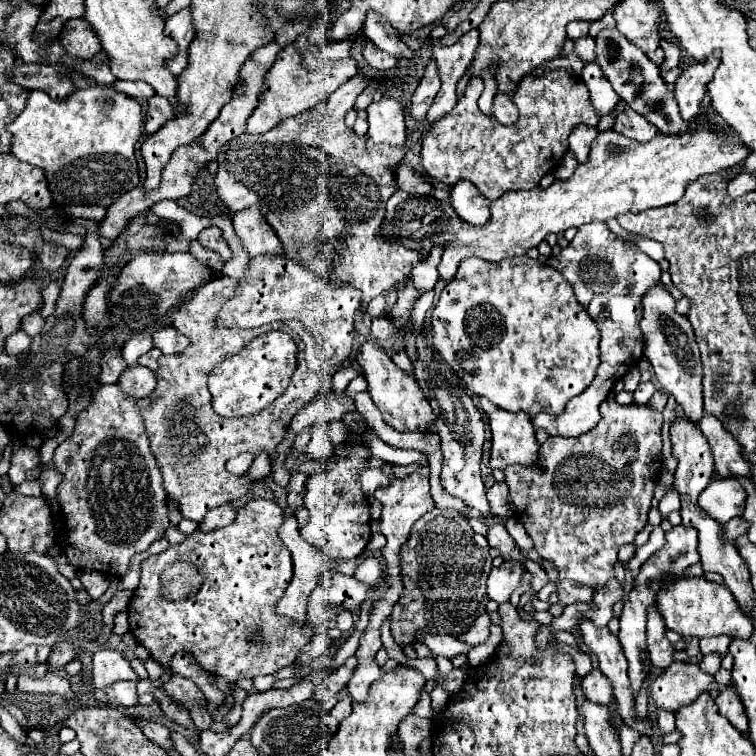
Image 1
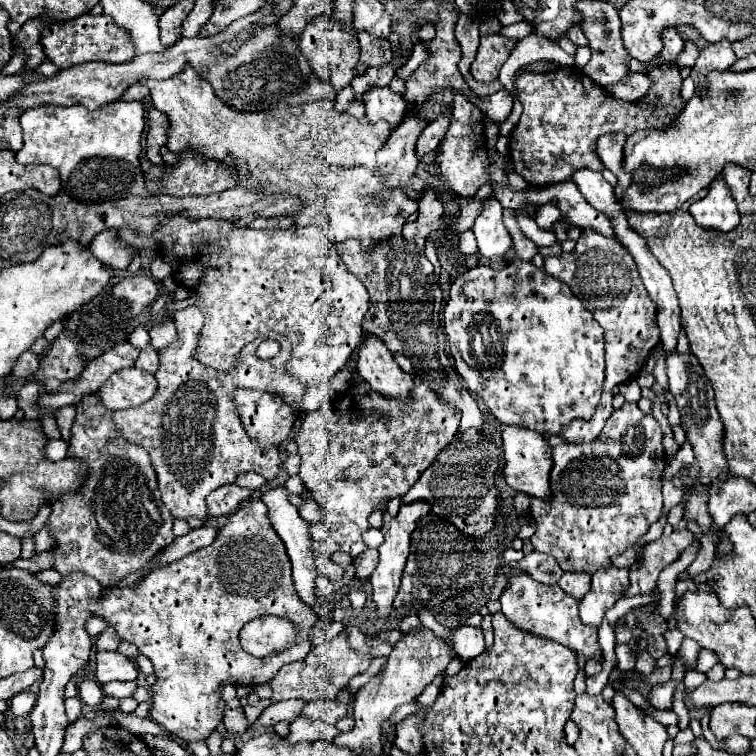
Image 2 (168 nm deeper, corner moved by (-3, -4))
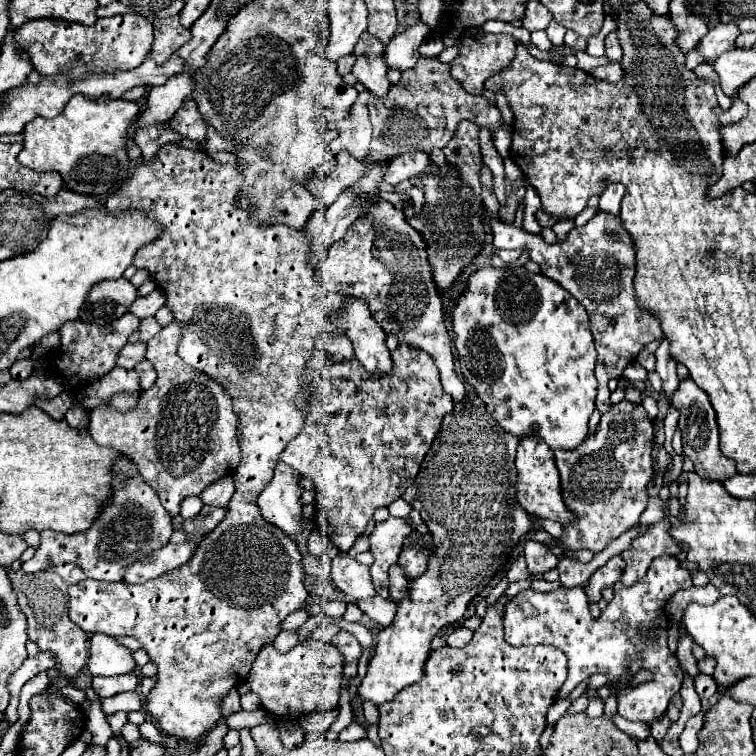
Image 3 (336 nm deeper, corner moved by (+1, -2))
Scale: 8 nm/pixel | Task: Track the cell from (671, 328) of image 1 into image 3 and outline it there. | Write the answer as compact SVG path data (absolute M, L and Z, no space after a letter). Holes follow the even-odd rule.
M692 378L680 382L680 388L676 390L676 394L672 396L672 404L680 410L680 422L678 428L682 430L682 446L684 446L684 454L692 460L696 474L700 474L706 480L728 480L732 476L736 476L736 466L732 460L728 460L720 448L718 448L718 426L716 426L716 416L714 416L714 408L710 406L710 400L706 396L704 390L700 390Z

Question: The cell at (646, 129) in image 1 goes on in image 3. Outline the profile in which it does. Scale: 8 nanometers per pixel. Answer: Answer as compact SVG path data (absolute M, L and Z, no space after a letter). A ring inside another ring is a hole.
M610 184L600 196L600 210L608 212L608 214L618 214L624 190L626 188L622 184Z

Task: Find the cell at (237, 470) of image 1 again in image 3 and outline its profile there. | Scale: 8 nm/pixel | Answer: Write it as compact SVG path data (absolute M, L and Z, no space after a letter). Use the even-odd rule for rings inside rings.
M224 476L218 482L214 482L212 486L208 486L208 490L204 490L204 494L200 494L200 498L204 498L204 504L226 506L230 502L232 494L234 494L234 482L230 476Z

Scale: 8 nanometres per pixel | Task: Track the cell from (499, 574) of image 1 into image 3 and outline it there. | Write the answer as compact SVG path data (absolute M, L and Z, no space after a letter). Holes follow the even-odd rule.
M664 556L656 558L652 566L648 568L646 576L638 580L632 586L624 586L622 582L616 582L614 586L614 598L608 602L606 610L602 610L600 618L594 620L590 616L588 600L584 594L584 588L558 588L554 592L536 592L536 590L524 590L518 596L514 596L504 612L504 632L506 632L506 642L512 646L526 646L526 644L550 644L560 648L568 656L568 678L564 686L560 686L558 698L566 698L580 682L588 680L592 674L604 674L608 678L608 686L614 688L616 700L618 700L618 714L626 720L642 720L642 722L652 722L660 716L666 714L670 698L680 690L684 674L678 666L676 656L670 652L666 638L668 638L668 616L666 616L666 602L684 588L692 588L692 576L690 572L680 566L676 556ZM640 670L648 670L652 674L652 680L640 682L632 686L634 676Z

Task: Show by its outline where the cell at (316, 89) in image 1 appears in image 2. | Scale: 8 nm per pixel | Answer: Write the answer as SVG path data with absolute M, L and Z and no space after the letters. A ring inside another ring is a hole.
M332 10L324 12L322 16L318 16L316 20L308 22L308 28L304 28L304 32L300 34L300 44L298 44L302 56L310 62L312 72L326 80L336 92L344 90L346 86L350 86L352 78L356 76L356 64L360 58L360 48L358 48L358 40L356 36L352 36L350 32L346 32L334 18L332 18Z

